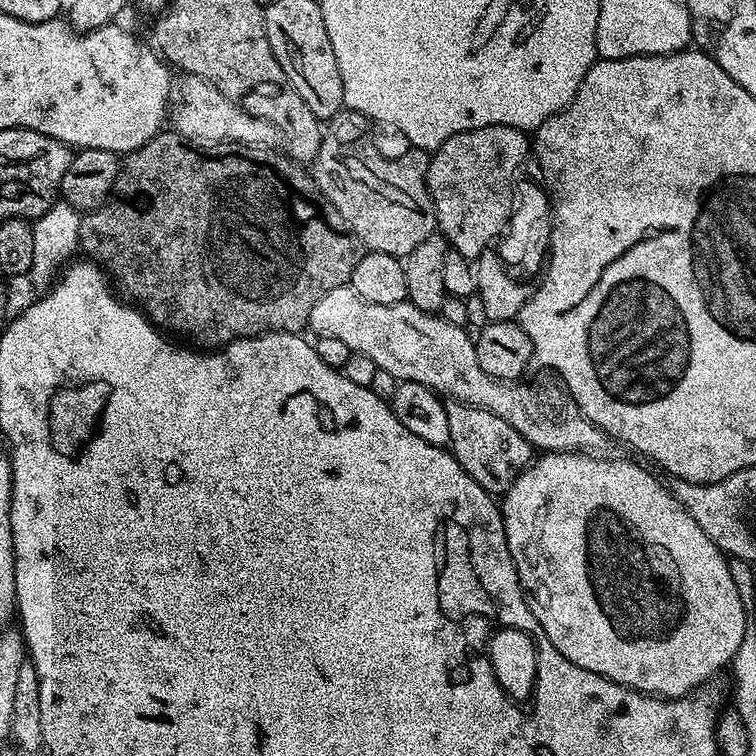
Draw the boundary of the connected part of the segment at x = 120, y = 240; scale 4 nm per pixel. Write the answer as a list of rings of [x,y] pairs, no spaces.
[[[161,130],[154,138],[150,138],[150,142],[123,157],[111,196],[81,219],[79,251],[104,269],[121,297],[132,302],[144,300],[143,311],[157,328],[173,337],[181,336],[176,338],[197,349],[219,350],[231,340],[239,340],[241,336],[261,336],[264,332],[303,333],[308,328],[314,302],[318,302],[322,294],[343,288],[351,281],[358,259],[358,241],[348,229],[342,214],[338,214],[338,210],[334,210],[332,203],[320,193],[315,179],[309,173],[307,176],[296,164],[299,163],[295,159],[276,150],[243,146],[229,150],[224,146],[197,146],[175,130]]]

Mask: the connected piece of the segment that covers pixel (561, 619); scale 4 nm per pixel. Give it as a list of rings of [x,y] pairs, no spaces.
[[[545,452],[537,455],[527,468],[516,474],[516,479],[502,496],[508,549],[516,563],[530,610],[534,618],[538,618],[542,630],[546,630],[546,638],[554,642],[558,654],[574,662],[574,666],[582,666],[582,670],[590,670],[638,692],[659,694],[665,698],[687,696],[689,692],[709,683],[719,668],[727,669],[731,665],[738,646],[742,646],[746,609],[742,598],[738,598],[734,578],[730,578],[729,557],[720,551],[713,540],[706,538],[702,526],[698,526],[698,522],[694,522],[694,518],[690,518],[686,509],[676,501],[671,487],[632,460],[612,459],[587,456],[585,452]]]

